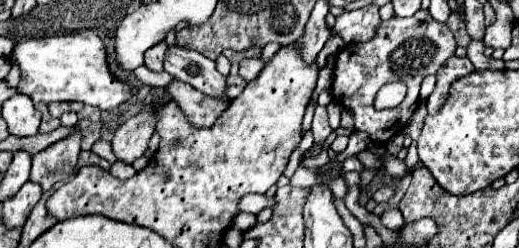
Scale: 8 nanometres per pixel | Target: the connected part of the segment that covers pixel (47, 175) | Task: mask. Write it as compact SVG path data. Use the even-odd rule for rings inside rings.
M73 127L69 137L59 139L55 145L33 155L29 179L41 183L43 191L51 189L57 181L65 181L69 175L73 175L79 151L81 151L81 129Z

